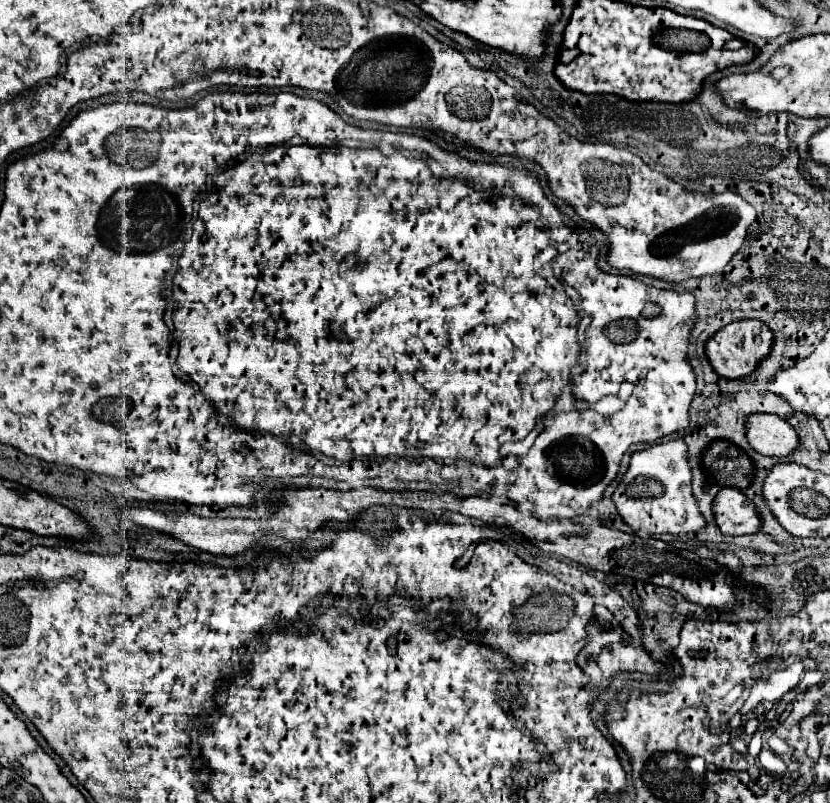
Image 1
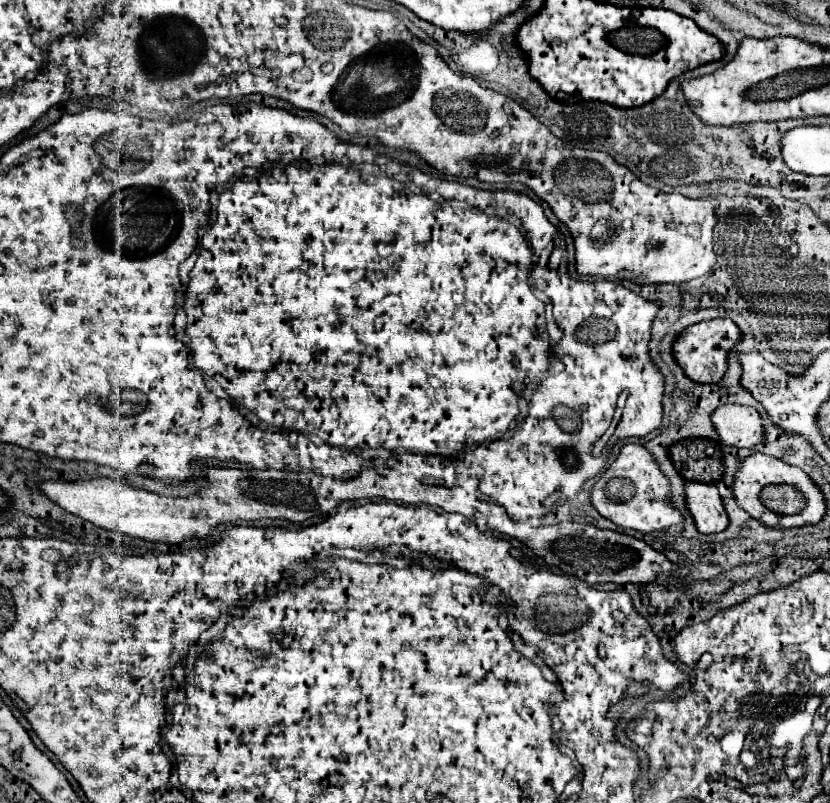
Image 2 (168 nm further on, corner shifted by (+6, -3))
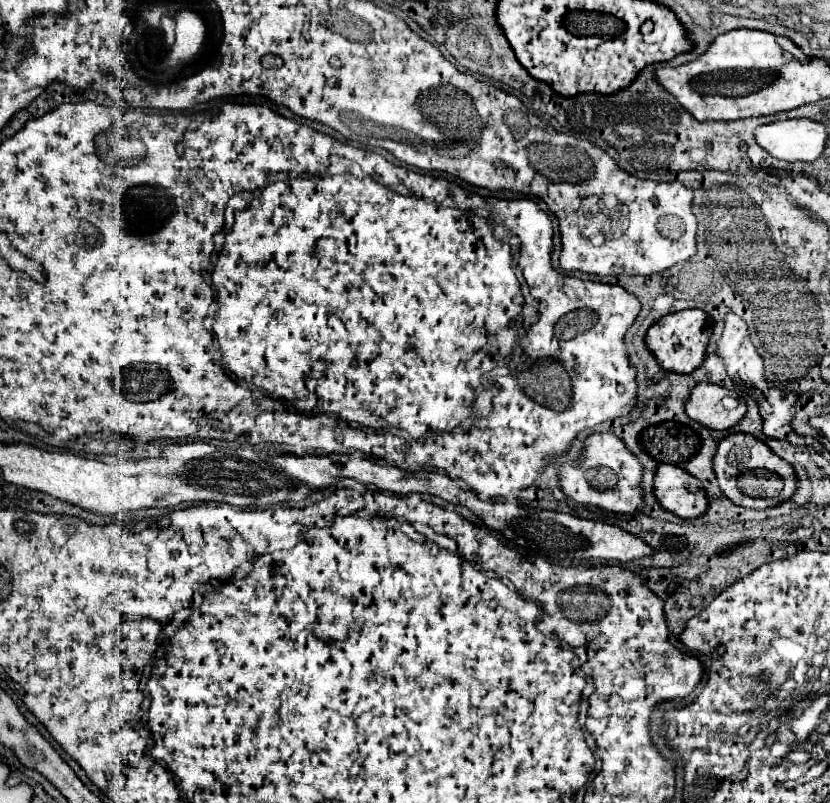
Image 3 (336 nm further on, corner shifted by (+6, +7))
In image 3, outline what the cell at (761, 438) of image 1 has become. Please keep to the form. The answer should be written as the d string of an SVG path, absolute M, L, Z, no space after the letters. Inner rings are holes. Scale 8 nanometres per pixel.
M702 382L696 386L696 390L690 394L690 400L686 402L688 416L712 430L730 430L746 416L748 406L740 400L740 404L728 408L728 404L724 402L728 398L740 400L740 396L734 390Z

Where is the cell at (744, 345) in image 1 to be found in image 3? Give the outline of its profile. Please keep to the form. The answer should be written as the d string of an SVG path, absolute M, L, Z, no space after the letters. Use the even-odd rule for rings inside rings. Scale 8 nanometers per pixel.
M682 310L682 312L672 312L672 314L660 318L648 330L646 342L648 342L648 348L652 350L652 354L656 356L656 360L660 362L660 366L664 366L664 370L688 374L704 362L710 336L712 336L710 316L704 310Z

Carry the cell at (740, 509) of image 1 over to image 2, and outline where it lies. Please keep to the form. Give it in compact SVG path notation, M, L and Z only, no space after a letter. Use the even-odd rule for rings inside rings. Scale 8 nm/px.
M686 482L686 508L700 534L716 534L728 526L728 516L714 484Z

